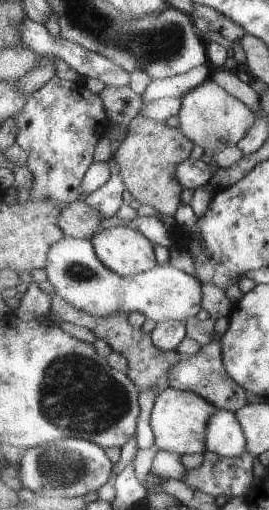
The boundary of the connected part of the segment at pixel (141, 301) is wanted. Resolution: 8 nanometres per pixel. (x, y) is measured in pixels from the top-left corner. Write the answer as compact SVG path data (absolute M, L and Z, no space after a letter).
M65 235L60 242L54 244L50 249L45 271L48 273L49 282L54 286L55 295L65 298L72 306L85 310L92 316L109 317L120 311L128 314L140 311L156 323L170 319L186 322L202 310L202 306L200 306L202 304L202 282L196 277L166 264L158 264L152 270L133 277L123 277L116 271L110 270L101 261L90 239L77 239Z

